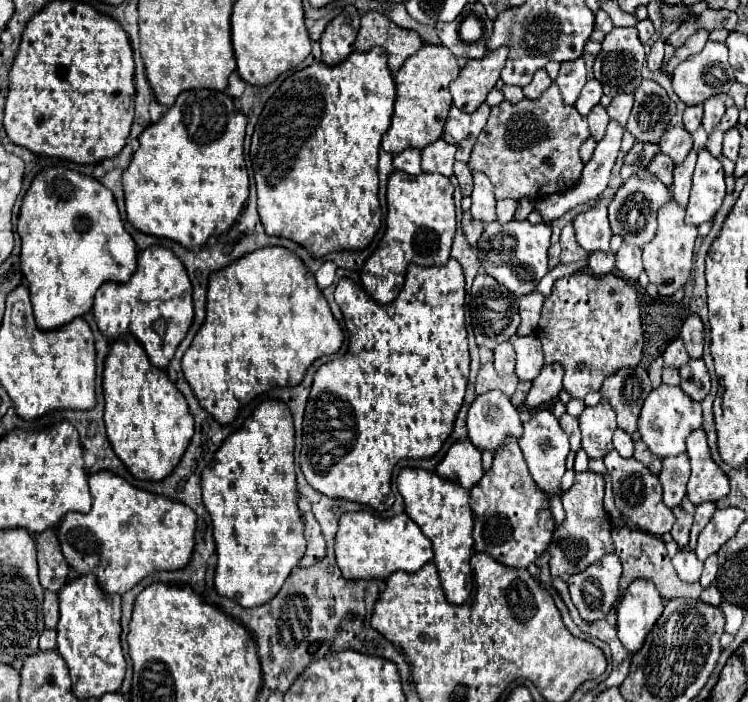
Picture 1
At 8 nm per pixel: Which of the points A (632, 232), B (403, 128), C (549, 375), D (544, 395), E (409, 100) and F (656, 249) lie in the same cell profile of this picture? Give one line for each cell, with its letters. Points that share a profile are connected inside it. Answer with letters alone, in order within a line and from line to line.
A
B E
C D
F

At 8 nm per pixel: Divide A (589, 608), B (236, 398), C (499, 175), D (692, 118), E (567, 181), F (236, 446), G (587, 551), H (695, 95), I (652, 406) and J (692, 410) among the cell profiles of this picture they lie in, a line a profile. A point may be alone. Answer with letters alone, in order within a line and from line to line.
A
B
C E
D
F
G
H
I J

